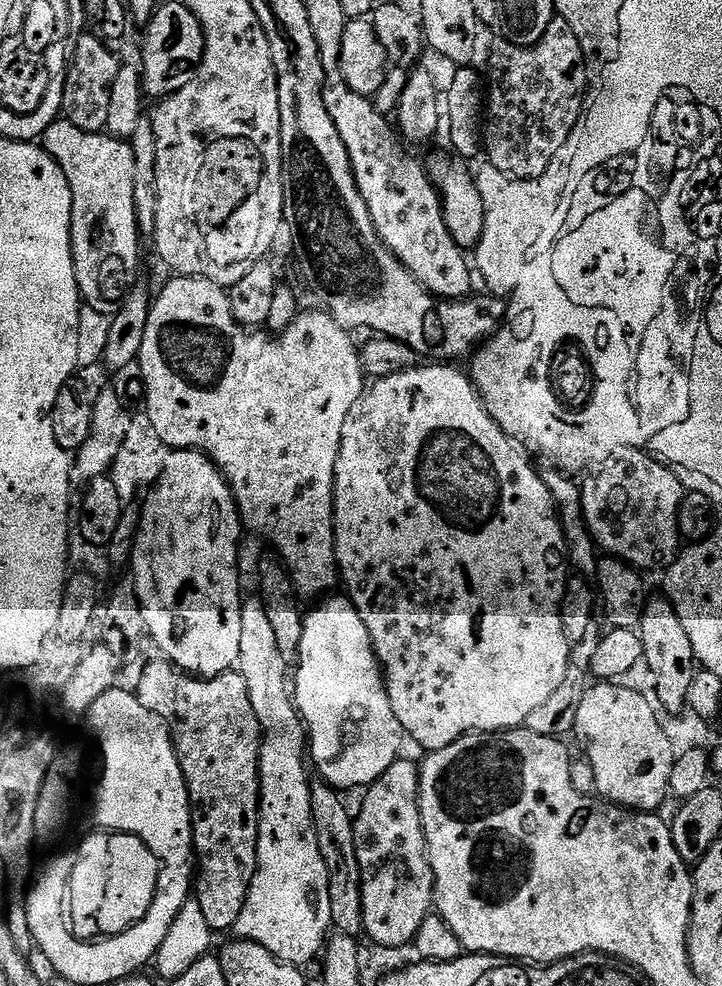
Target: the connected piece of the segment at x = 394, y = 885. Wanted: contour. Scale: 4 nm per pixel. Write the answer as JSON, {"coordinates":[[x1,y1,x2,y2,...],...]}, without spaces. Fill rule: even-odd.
{"coordinates":[[407,758,395,760,367,789,368,797,360,808,356,826,355,859,364,860,368,867,368,881,362,884,363,927,373,936,377,945,385,948,402,948,411,945,419,937,420,928,433,911,432,895,436,892,436,872,428,848,428,836,424,833,424,816,420,813,420,768]]}

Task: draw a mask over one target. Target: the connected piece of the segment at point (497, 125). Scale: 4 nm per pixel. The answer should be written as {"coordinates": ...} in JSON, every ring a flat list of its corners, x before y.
{"coordinates":[[560,14,553,20,548,32,543,36,538,43,525,46,523,44,513,44,505,42,505,44,496,44,492,48,492,57,488,60,488,76,486,72,486,128,488,124,488,133,484,136,484,144,488,147,488,152,492,155,492,160,498,167,504,171,509,172,507,175,512,178,519,178,522,180,536,180,539,176,543,176,547,172,548,167,559,157,560,151,566,146,566,142,572,137,573,132,576,131,578,125,581,123,582,117,586,112,586,103,584,98,588,92,588,82,590,74,584,66,584,40,581,29,569,17]]}

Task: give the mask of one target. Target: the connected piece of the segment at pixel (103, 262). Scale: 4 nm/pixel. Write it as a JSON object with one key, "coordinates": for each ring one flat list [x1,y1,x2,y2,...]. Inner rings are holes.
{"coordinates":[[59,118,45,130,42,144,61,164,72,164,72,172,76,172,76,207,72,209,72,238,81,297,88,302,105,300,108,304,119,305,138,283,136,275,140,272,142,233,140,224,136,221,136,154,131,143,127,139,104,132,87,132,72,123,71,119]]}

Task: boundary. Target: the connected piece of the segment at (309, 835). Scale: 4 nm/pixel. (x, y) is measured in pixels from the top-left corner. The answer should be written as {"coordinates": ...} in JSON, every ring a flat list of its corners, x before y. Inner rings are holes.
{"coordinates":[[245,599,242,671,264,727,260,779,267,799,270,798,273,820,270,852,261,857,251,894,232,930,239,939,266,945,280,959,302,968,323,953,336,915,332,872,314,831,312,780,306,768,307,727,297,710,296,674,290,664,291,657,285,656,279,646,278,634,263,599]]}

